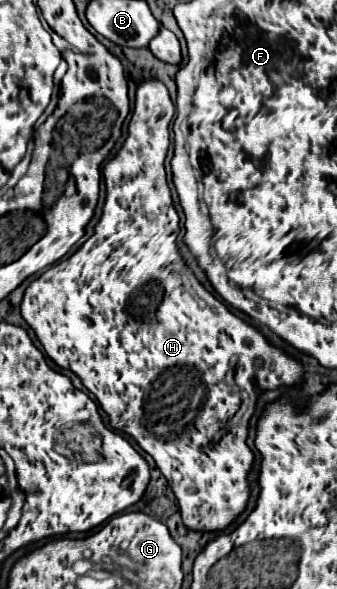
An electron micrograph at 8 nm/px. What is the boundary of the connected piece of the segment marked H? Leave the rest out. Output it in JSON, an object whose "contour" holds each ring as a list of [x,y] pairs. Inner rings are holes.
{"contour":[[[144,80],[138,84],[136,88],[136,102],[134,102],[134,114],[132,120],[128,124],[128,136],[120,148],[120,152],[106,162],[104,166],[104,182],[106,182],[106,202],[102,208],[102,216],[94,228],[94,234],[68,258],[58,262],[56,266],[52,266],[50,270],[46,270],[40,278],[32,280],[30,286],[24,292],[22,304],[20,304],[20,312],[22,318],[28,322],[28,326],[34,330],[36,338],[40,340],[40,344],[44,346],[44,352],[48,354],[48,358],[64,368],[64,370],[72,370],[82,384],[88,388],[88,392],[92,392],[98,400],[98,404],[102,406],[102,410],[108,414],[110,418],[110,426],[114,430],[122,430],[128,436],[132,436],[138,446],[148,452],[158,470],[166,476],[172,492],[178,498],[178,506],[180,506],[180,514],[184,524],[190,530],[200,530],[200,532],[222,532],[226,530],[248,506],[248,498],[250,498],[250,482],[248,482],[248,474],[252,470],[254,464],[254,452],[248,448],[246,444],[246,426],[228,426],[228,422],[234,418],[234,414],[240,410],[242,406],[242,392],[258,398],[262,392],[266,390],[278,390],[278,388],[302,388],[304,384],[304,366],[300,360],[292,358],[290,354],[286,354],[284,350],[272,346],[268,342],[268,338],[256,330],[254,326],[250,326],[248,322],[244,322],[242,318],[238,318],[236,314],[230,312],[230,308],[220,302],[218,298],[214,298],[200,282],[198,278],[192,274],[192,270],[186,266],[186,262],[182,260],[178,246],[176,246],[176,238],[180,232],[178,226],[178,214],[172,206],[172,196],[170,196],[170,188],[166,182],[166,170],[164,170],[164,158],[170,146],[170,120],[174,116],[174,104],[170,100],[170,94],[166,90],[166,86],[160,80]],[[256,362],[262,362],[260,366],[256,366]],[[164,428],[170,428],[172,434],[158,434]]]}

